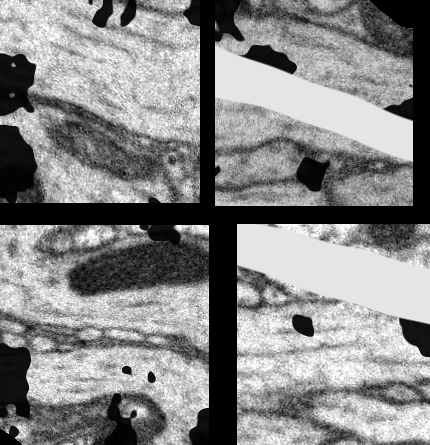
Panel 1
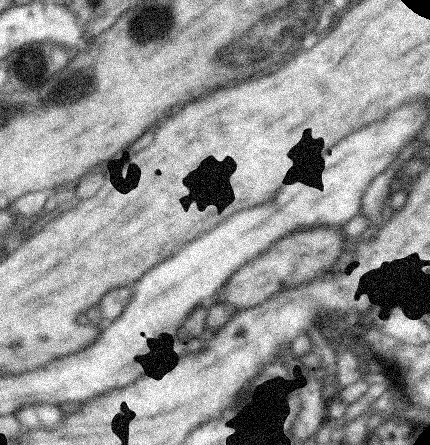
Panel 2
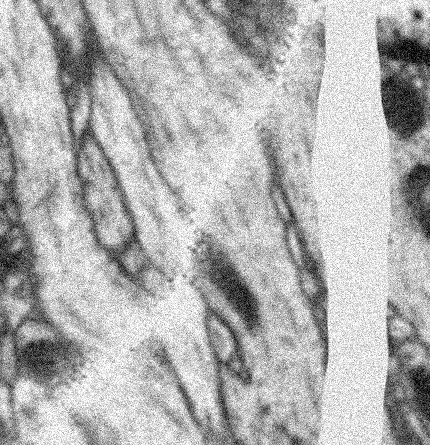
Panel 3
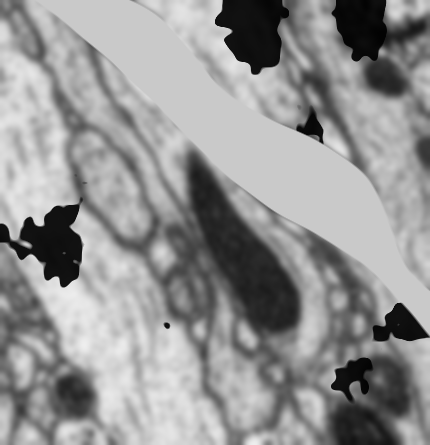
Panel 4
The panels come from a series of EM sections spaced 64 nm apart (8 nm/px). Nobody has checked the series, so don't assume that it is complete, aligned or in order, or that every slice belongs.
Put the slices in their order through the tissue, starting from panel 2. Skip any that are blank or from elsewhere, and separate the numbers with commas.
2, 3, 1, 4

